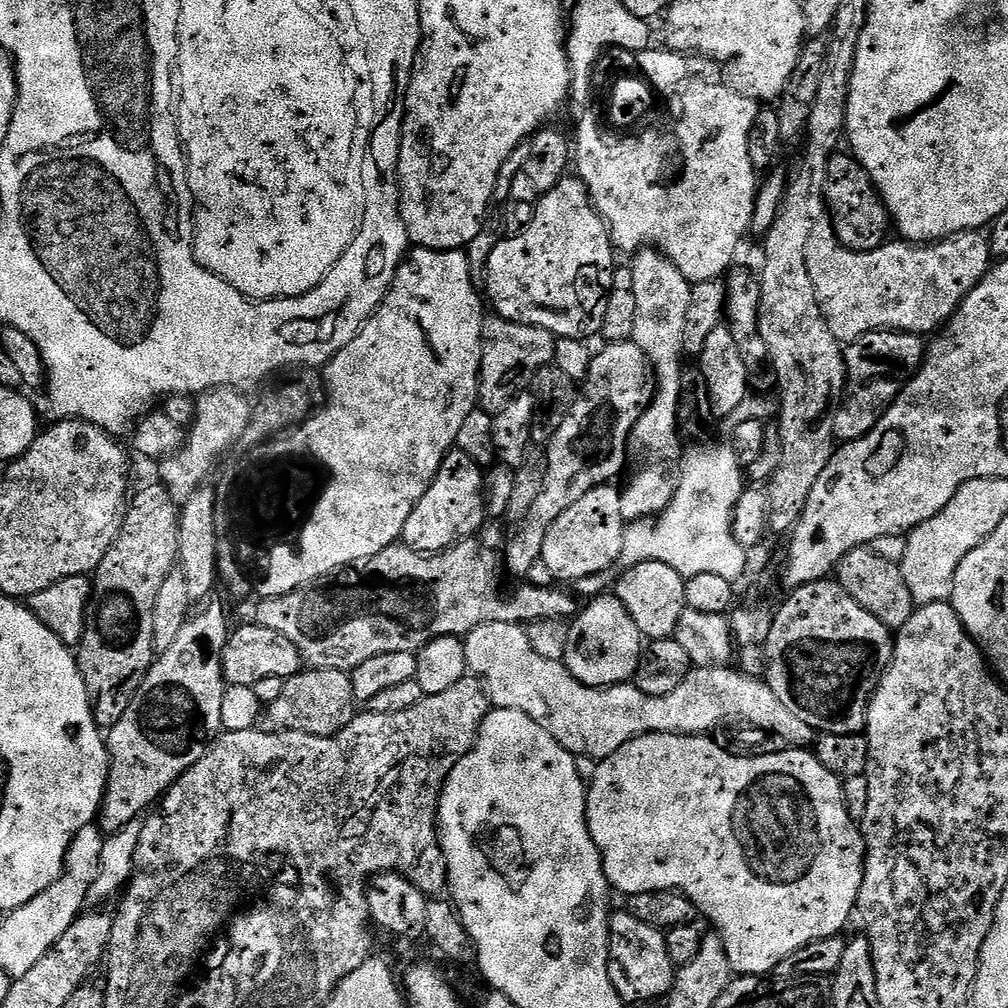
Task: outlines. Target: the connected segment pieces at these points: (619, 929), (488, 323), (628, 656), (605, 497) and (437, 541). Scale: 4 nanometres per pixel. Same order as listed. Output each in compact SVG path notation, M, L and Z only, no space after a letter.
M626 910L613 911L608 918L608 969L610 982L614 982L614 990L624 999L625 1005L636 1006L640 1001L659 1001L672 991L672 982L676 979L677 969L670 962L670 954L666 950L664 932L654 926L646 926L646 922L638 922L634 914Z
M495 314L485 319L480 341L482 342L482 354L480 355L478 404L484 411L493 414L504 408L506 402L513 400L533 377L543 373L547 369L544 367L547 364L549 367L556 359L557 337L552 333L538 326L510 322Z
M601 594L585 604L571 621L563 664L578 682L591 688L629 683L635 677L642 651L642 637L634 618L614 594Z
M607 484L590 490L589 494L574 502L566 514L558 514L554 526L546 530L540 563L546 566L546 570L550 570L553 581L575 582L617 567L622 554L626 521L622 518L621 489L614 487Z
M460 449L448 452L426 494L406 518L402 542L419 552L441 552L460 540L475 537L486 521L483 477L483 471Z

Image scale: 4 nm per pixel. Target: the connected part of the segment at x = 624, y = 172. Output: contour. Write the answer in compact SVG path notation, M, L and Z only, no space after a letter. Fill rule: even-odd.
M647 48L637 53L636 60L638 60L638 66L643 73L640 74L645 78L645 81L659 97L661 95L664 98L668 108L668 122L648 129L640 137L618 137L610 136L608 133L603 132L600 127L595 126L592 119L584 118L578 126L576 140L574 136L574 168L578 173L578 179L588 187L588 196L592 199L593 206L596 207L605 224L607 224L615 247L619 251L621 248L622 251L632 254L639 249L651 246L665 254L668 260L692 284L706 282L707 280L719 280L733 267L734 261L732 259L735 258L736 251L739 250L740 243L744 240L744 235L749 235L752 226L752 215L754 214L756 193L758 191L758 173L755 166L750 162L750 152L747 149L747 143L749 141L750 129L754 124L754 118L757 117L760 106L757 101L740 99L735 92L727 89L721 81L719 68L712 61L671 50L663 50L664 52L662 52L654 49Z

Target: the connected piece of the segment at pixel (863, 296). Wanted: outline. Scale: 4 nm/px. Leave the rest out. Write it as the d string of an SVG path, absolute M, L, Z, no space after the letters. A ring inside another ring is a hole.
M825 218L819 220L814 226L813 232L810 234L810 242L806 242L806 270L810 274L810 282L814 286L814 294L818 298L818 306L822 310L822 314L826 318L826 322L830 326L830 330L834 334L834 338L841 342L851 342L857 340L859 336L865 336L868 332L912 332L916 336L927 337L928 332L935 333L937 330L943 329L948 323L950 317L956 313L958 306L970 294L970 290L974 290L974 286L978 286L978 282L982 282L982 278L987 274L988 269L994 263L992 255L992 241L983 231L959 232L953 236L947 236L944 240L937 240L931 244L914 244L911 242L899 242L900 244L892 244L886 242L882 247L875 248L873 252L851 252L848 248L840 245L840 239L836 237L836 231L832 225L831 219Z

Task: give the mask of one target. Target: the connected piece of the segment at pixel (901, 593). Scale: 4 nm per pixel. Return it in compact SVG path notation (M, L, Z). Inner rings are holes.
M868 546L855 548L850 550L850 554L846 554L846 558L842 558L834 576L846 590L846 594L850 594L854 602L858 602L858 606L870 610L870 614L874 614L874 618L878 618L878 622L882 622L887 628L899 630L906 626L906 622L910 622L914 611L912 595L910 586L906 586L906 578L902 578L902 570L897 561L882 558Z

